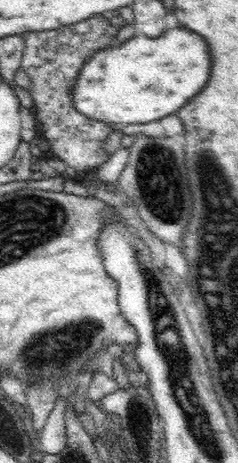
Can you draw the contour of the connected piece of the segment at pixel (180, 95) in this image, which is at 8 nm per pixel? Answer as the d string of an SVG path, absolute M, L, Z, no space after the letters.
M169 28L157 38L143 38L136 34L133 40L121 44L119 48L99 49L77 72L77 80L70 90L70 106L85 117L114 124L148 124L175 114L185 102L191 101L205 88L211 76L211 54L207 42L195 32L183 28Z

